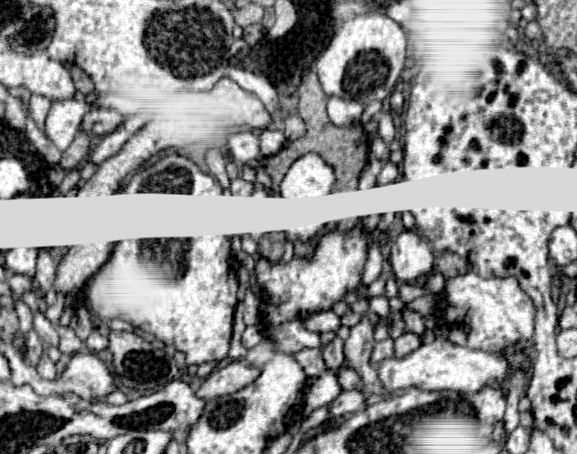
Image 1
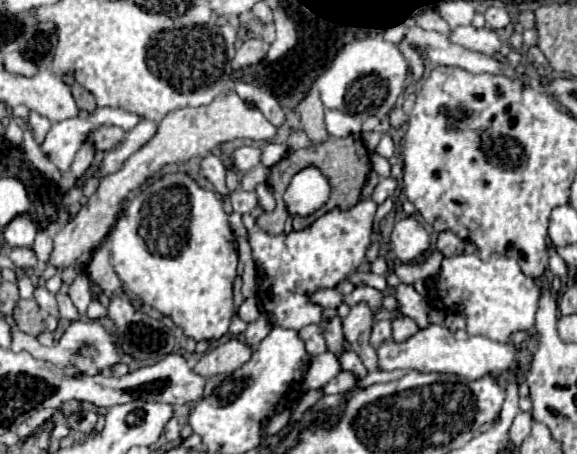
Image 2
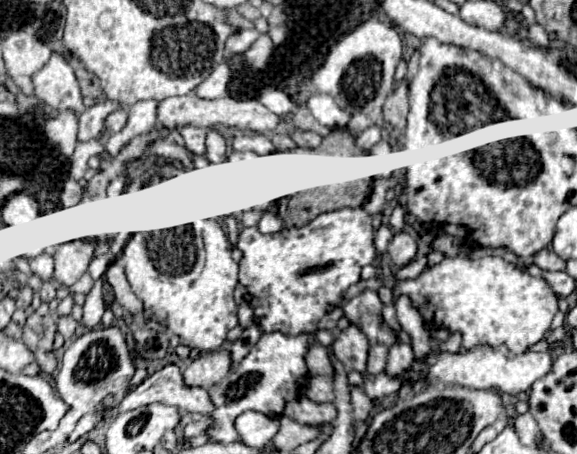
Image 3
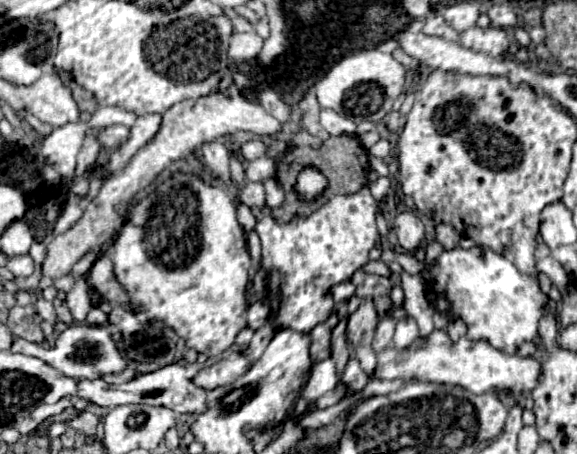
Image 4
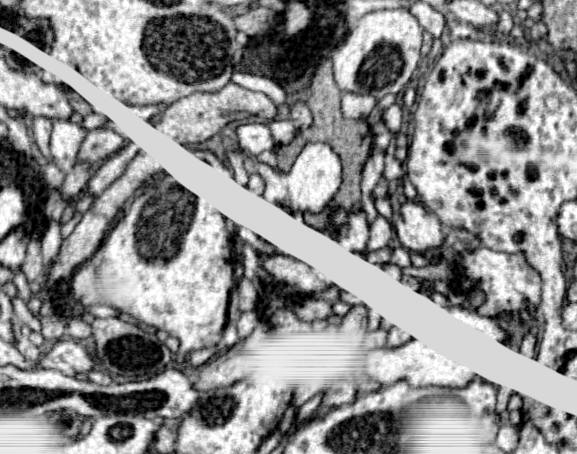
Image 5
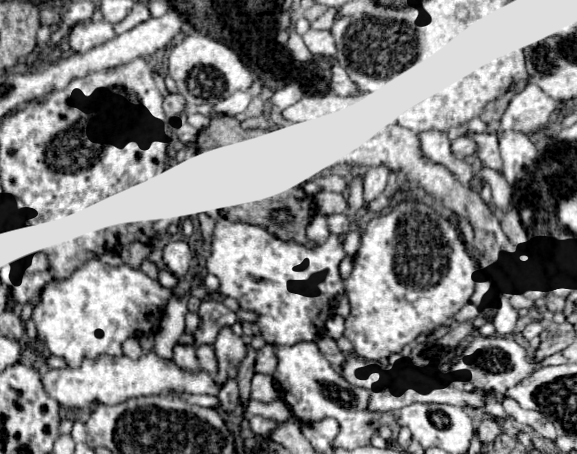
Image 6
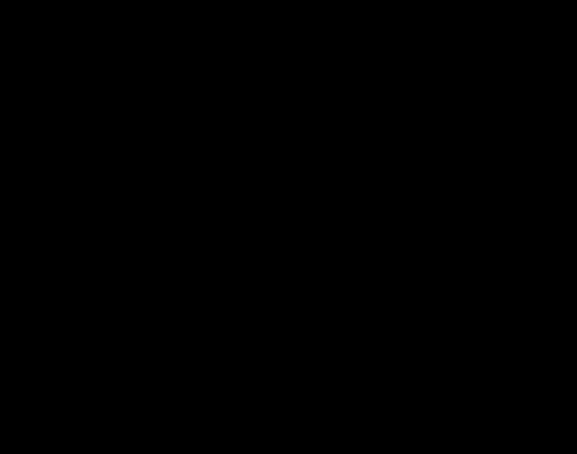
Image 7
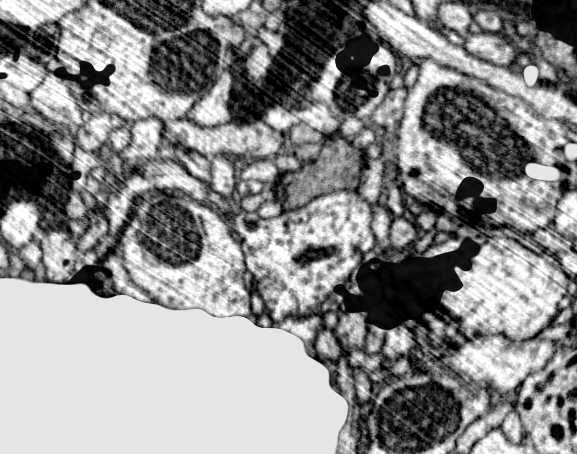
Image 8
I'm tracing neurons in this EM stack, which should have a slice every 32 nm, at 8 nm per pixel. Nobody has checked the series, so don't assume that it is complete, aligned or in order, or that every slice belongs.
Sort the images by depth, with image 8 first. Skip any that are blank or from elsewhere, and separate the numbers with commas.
8, 3, 6, 4, 2, 1, 5

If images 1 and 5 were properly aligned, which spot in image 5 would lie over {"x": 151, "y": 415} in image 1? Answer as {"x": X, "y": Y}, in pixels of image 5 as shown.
{"x": 141, "y": 401}

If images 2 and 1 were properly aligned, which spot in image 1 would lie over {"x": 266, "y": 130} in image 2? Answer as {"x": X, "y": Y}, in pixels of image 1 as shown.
{"x": 266, "y": 119}

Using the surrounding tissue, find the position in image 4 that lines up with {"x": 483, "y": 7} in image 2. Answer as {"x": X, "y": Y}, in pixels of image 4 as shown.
{"x": 488, "y": 7}

